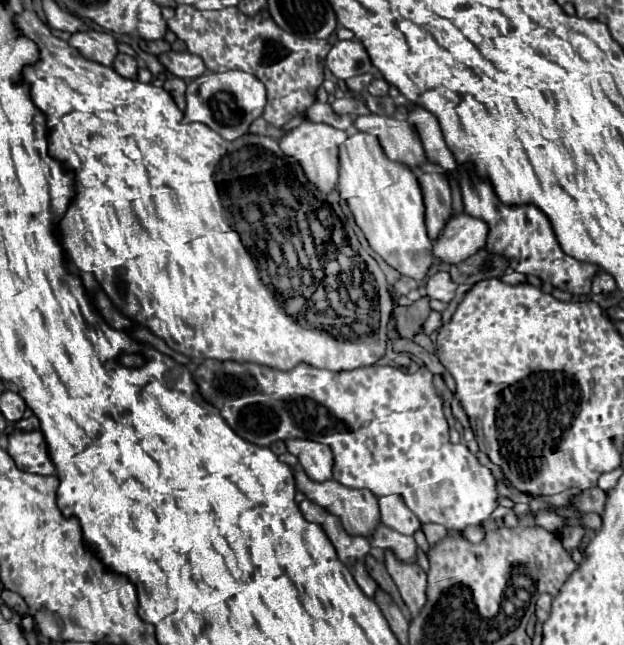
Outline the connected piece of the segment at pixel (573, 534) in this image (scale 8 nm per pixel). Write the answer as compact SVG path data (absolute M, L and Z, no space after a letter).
M564 526L564 528L560 530L562 546L564 546L568 552L572 552L572 550L580 544L582 536L584 536L584 528L582 528L582 526Z

